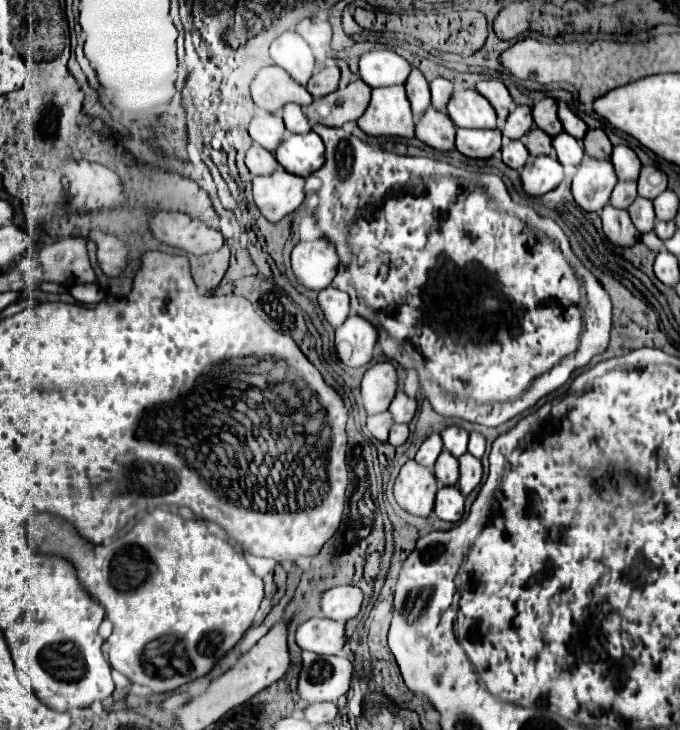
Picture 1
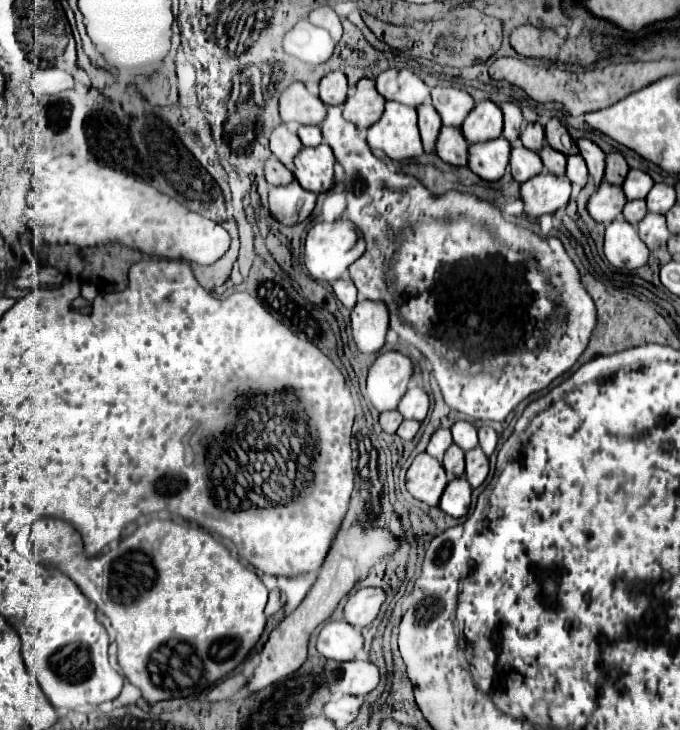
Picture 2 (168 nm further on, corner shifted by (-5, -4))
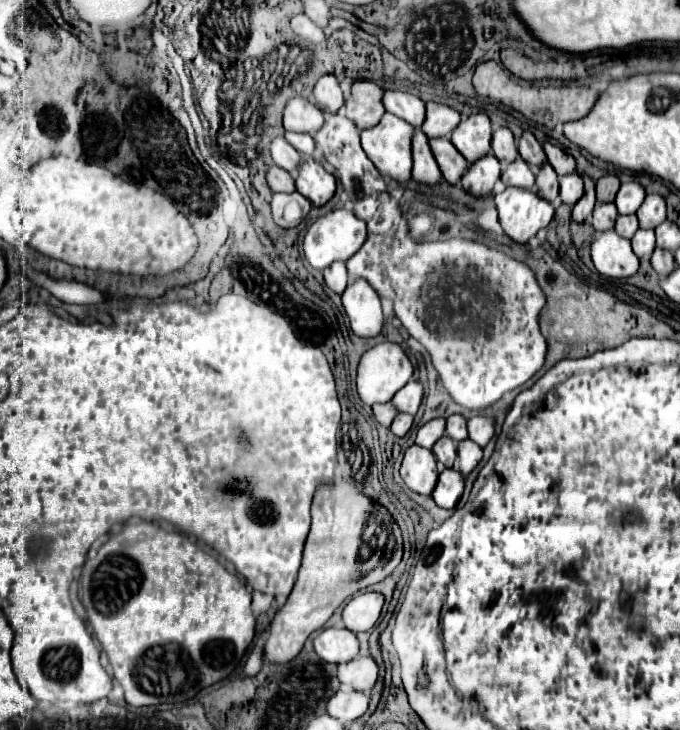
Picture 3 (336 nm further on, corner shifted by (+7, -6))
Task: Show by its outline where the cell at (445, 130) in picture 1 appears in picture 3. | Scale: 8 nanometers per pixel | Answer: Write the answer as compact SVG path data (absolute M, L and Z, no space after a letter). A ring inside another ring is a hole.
M432 138L430 148L432 148L432 154L434 154L446 182L458 184L464 170L468 168L466 158L458 154L458 150L452 146L452 142L448 138Z

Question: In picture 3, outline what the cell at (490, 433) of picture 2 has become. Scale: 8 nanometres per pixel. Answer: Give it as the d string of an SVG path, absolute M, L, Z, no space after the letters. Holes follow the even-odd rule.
M478 414L468 420L468 438L472 442L484 448L492 436L494 436L494 418L486 414Z

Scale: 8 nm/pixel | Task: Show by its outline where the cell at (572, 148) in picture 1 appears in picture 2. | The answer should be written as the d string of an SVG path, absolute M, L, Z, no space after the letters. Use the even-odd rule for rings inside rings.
M568 156L566 176L568 176L568 180L574 186L578 186L578 188L586 186L586 182L588 182L588 170L586 170L586 164L584 164L582 156Z

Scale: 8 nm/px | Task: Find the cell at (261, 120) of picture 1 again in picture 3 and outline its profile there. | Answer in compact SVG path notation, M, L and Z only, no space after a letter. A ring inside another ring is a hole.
M278 136L272 140L270 144L270 154L272 154L272 160L276 166L288 170L290 174L298 168L300 164L300 154L286 142L284 136Z

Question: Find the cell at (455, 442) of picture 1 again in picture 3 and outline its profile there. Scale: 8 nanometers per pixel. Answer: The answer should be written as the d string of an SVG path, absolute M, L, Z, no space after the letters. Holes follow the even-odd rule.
M460 414L448 416L448 418L446 418L446 436L452 438L454 442L466 440L466 438L468 438L468 432L466 432L466 418L460 416Z

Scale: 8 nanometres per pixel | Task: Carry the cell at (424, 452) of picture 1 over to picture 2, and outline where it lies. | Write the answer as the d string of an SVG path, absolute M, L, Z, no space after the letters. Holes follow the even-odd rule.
M438 428L438 430L432 434L432 438L430 438L430 444L428 444L426 452L428 452L430 456L436 456L438 460L442 460L442 456L444 456L446 448L448 448L452 442L454 442L454 440L452 440L450 430L448 430L448 428Z

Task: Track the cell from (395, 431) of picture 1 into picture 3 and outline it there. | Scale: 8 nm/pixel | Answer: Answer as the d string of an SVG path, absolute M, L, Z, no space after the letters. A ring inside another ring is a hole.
M398 414L390 426L390 430L396 434L396 436L404 436L412 426L412 416L410 414Z

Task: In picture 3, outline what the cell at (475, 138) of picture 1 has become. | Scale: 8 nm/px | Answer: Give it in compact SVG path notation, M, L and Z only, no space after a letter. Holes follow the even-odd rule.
M490 152L468 166L466 174L462 176L462 186L464 190L476 196L486 196L492 192L498 178L500 178L500 162Z

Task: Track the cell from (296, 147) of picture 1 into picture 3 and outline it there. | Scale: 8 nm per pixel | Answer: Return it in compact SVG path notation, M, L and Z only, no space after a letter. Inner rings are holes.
M306 158L298 168L296 190L314 206L322 206L334 196L336 180L330 172L324 170L324 166L318 160Z

